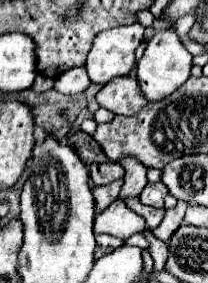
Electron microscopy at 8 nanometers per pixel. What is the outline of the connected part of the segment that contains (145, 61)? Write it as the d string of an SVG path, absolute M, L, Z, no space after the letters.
M166 28L166 30L156 32L148 40L142 60L138 60L136 76L140 80L140 88L142 88L144 96L150 102L158 102L158 100L166 98L168 94L172 94L178 86L182 86L188 80L190 68L192 68L192 54L186 50L186 46L182 44L182 40L174 32L174 28Z

